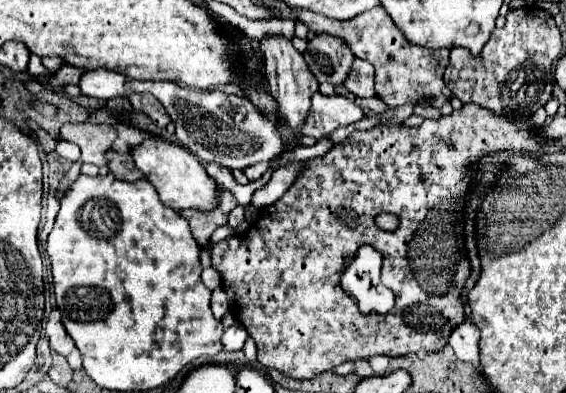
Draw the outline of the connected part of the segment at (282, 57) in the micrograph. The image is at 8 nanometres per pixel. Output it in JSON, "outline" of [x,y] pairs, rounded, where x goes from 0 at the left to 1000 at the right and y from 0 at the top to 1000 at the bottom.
{"outline":[[[473,94],[459,104],[459,125],[470,150],[470,196],[473,196],[473,237],[491,262],[491,288],[498,298],[498,318],[491,318],[495,354],[502,364],[502,384],[516,384],[523,374],[523,359],[534,349],[530,323],[541,308],[541,293],[548,282],[548,247],[562,232],[562,206],[544,181],[544,165],[537,145],[516,120],[516,109],[502,94]]]}

